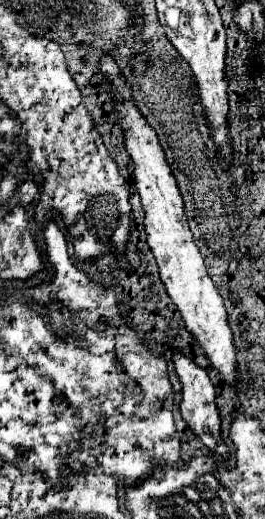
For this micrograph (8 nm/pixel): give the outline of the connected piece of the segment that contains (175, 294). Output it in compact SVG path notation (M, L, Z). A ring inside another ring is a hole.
M111 56L101 58L101 70L115 84L115 88L121 92L121 96L117 96L117 100L115 100L117 114L121 120L121 128L125 132L127 152L135 164L135 182L137 182L137 190L139 190L141 204L145 210L147 244L155 254L167 294L173 300L173 304L179 308L179 312L185 320L185 328L195 336L195 340L203 348L203 352L209 360L209 366L213 366L221 374L221 380L225 384L237 386L237 382L239 382L237 352L235 352L233 334L231 334L231 328L227 322L227 312L225 312L223 300L221 300L215 284L211 282L211 278L205 270L203 256L197 250L197 246L193 244L187 216L183 212L181 194L179 194L175 178L165 162L165 154L159 146L159 138L157 138L155 130L147 126L145 118L139 114L139 110L129 100L129 88L125 86L125 82L121 82L121 72L117 66L113 66Z

